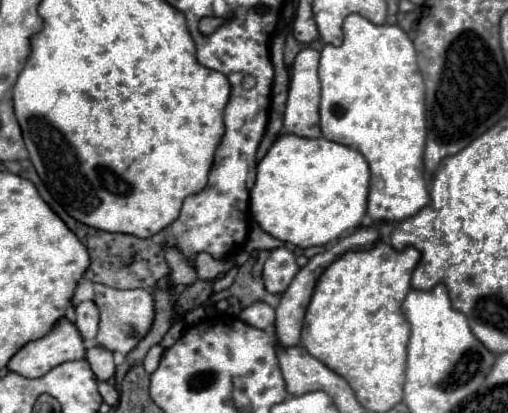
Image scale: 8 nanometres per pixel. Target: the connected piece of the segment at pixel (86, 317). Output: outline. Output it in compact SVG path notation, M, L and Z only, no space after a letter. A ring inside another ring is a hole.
M93 300L81 302L75 308L75 314L77 314L75 326L79 328L81 336L83 338L95 338L97 336L97 326L99 326L99 310L97 310L95 302Z

